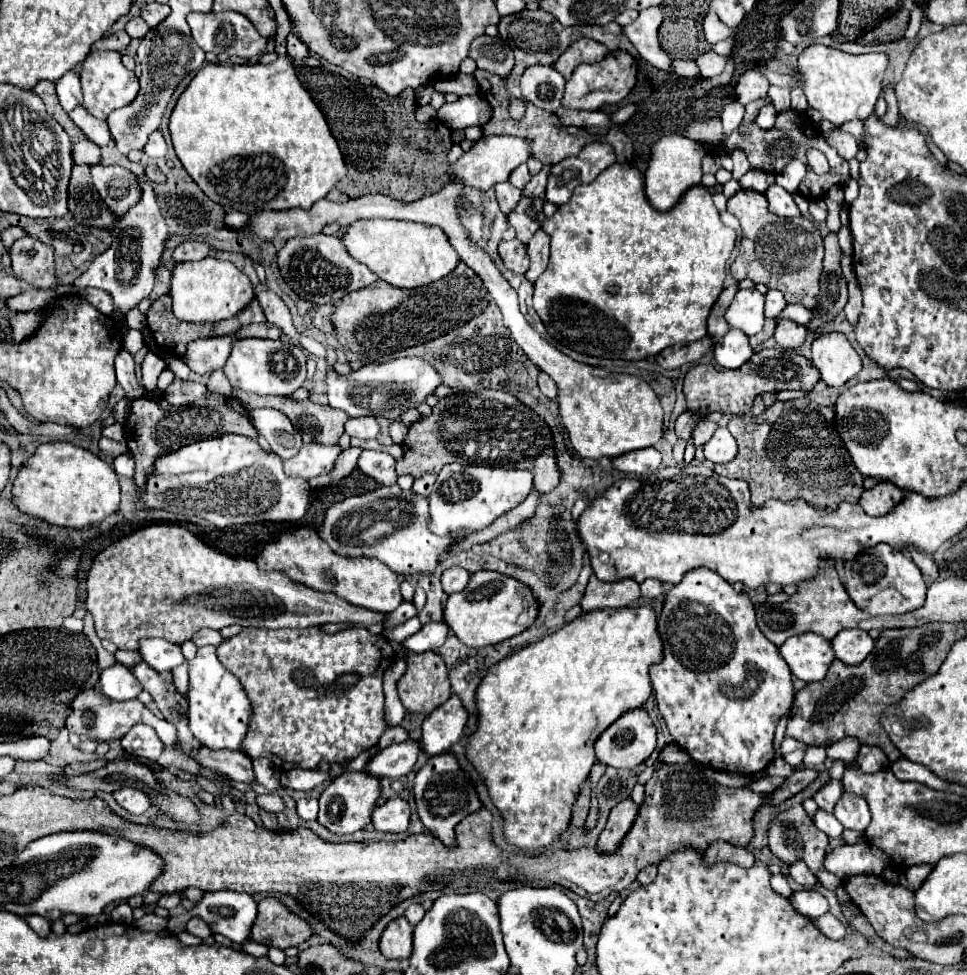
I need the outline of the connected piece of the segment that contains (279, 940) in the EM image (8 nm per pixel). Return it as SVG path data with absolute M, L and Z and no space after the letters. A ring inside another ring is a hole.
M266 897L258 903L258 919L252 927L252 939L268 947L286 949L302 945L314 935L306 919L290 911L282 901Z

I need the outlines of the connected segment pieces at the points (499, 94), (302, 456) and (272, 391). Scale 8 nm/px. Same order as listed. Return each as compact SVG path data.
M474 73L476 81L478 83L490 83L490 87L484 89L484 95L486 99L490 101L492 109L494 109L494 115L492 119L482 127L484 129L484 135L518 135L518 137L526 137L532 141L534 145L534 157L540 159L544 165L554 165L554 163L560 163L562 161L562 125L558 121L556 115L548 115L548 113L540 113L536 107L530 107L526 105L526 113L522 119L512 119L510 117L510 87L506 85L502 89L502 79L500 77L494 77L492 73Z
M308 443L302 445L300 453L284 463L284 471L292 477L312 479L330 473L334 469L336 459L342 455L342 447L336 445L322 445L322 443Z
M242 339L232 345L224 373L232 387L256 395L292 395L306 381L306 355L300 345L282 339Z

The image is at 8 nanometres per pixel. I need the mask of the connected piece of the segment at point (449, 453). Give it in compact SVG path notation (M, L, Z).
M460 391L440 399L430 417L422 417L408 429L402 449L404 457L396 463L398 475L408 473L412 477L422 477L426 473L438 473L448 463L464 461L490 467L510 465L528 469L534 473L534 487L540 493L548 493L562 479L550 427L538 413L506 391Z

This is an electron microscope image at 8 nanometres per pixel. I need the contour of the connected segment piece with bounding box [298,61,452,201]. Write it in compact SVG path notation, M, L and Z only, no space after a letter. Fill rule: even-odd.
M322 61L322 67L316 69L298 69L298 79L324 113L340 145L348 167L346 189L340 191L350 199L382 193L398 201L418 201L424 195L438 193L450 181L450 177L446 177L446 155L452 149L452 131L442 121L436 121L434 129L414 119L416 99L412 89L404 89L398 97L390 97L378 87L362 85L358 79L354 81L350 73L344 73L328 61ZM422 149L436 151L436 163L426 163L420 153Z

